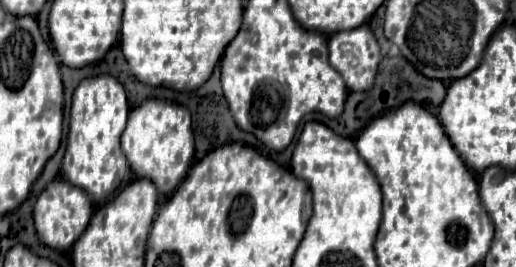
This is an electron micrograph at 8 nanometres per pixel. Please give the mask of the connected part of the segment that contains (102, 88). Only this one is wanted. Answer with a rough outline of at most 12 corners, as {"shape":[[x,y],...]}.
{"shape":[[112,74],[74,90],[62,176],[94,200],[120,186],[130,104]]}

